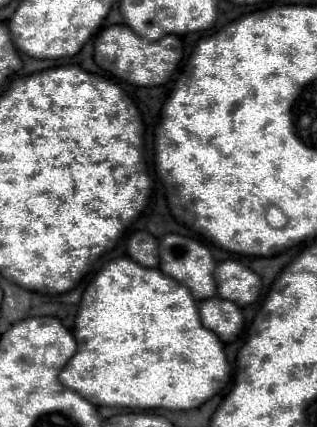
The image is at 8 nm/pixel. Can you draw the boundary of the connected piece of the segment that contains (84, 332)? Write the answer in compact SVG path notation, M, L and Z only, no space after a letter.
M121 257L121 259L113 259L109 261L99 273L97 273L97 281L93 279L89 283L89 287L83 293L81 299L81 307L79 313L75 317L75 329L73 329L73 337L77 341L77 353L71 357L71 361L63 367L59 381L77 391L79 395L83 395L87 401L91 401L93 405L107 405L107 407L127 407L127 409L171 409L171 411L187 411L187 409L197 409L199 405L203 405L205 401L209 401L217 391L221 391L229 379L229 363L227 357L223 353L223 343L221 339L211 333L211 329L203 327L201 317L199 317L199 309L197 309L197 301L193 299L191 291L185 285L179 285L173 277L167 277L165 273L161 273L159 269L153 267L143 267L137 261L133 261L131 257Z

